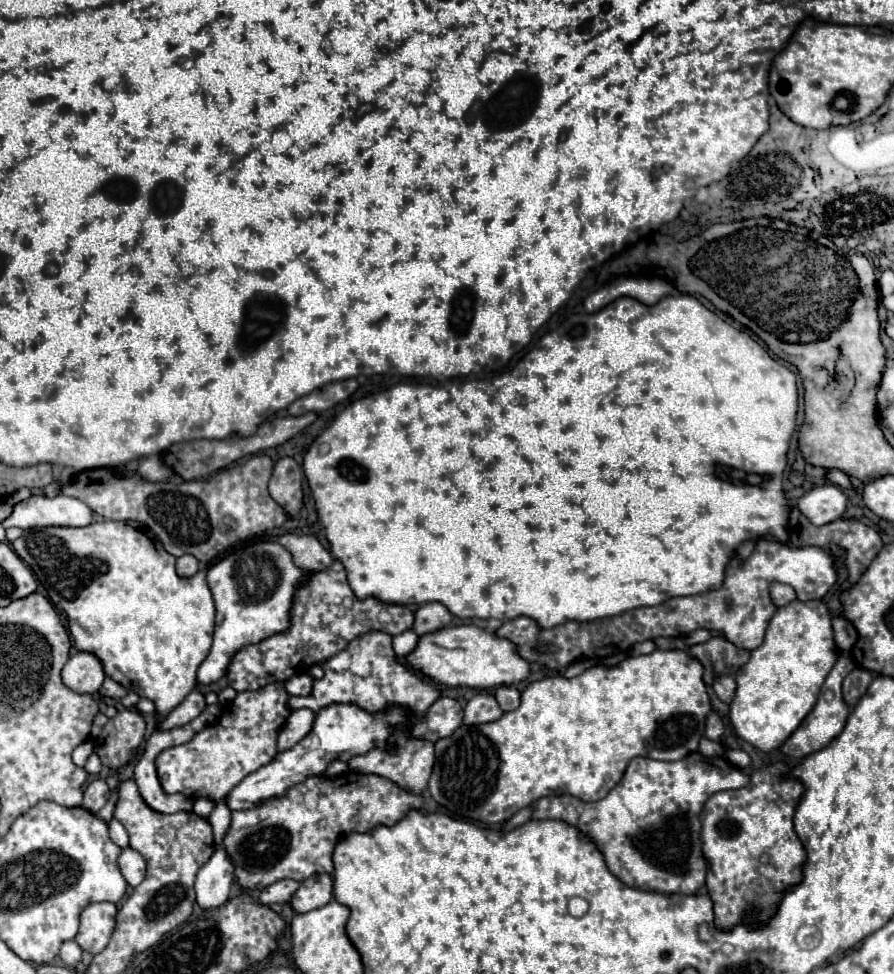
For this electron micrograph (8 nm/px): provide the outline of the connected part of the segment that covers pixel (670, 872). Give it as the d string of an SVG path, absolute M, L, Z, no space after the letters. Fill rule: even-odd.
M690 753L680 761L654 761L648 757L636 757L628 763L622 781L600 801L584 803L572 795L552 795L542 797L532 805L532 819L560 819L568 825L576 827L584 837L596 843L598 851L604 855L608 869L628 887L654 891L654 893L680 893L694 895L706 879L706 859L702 855L700 841L700 813L706 799L712 793L726 789L740 789L748 783L748 775L744 775L738 767L734 767L724 757L708 759L700 753Z

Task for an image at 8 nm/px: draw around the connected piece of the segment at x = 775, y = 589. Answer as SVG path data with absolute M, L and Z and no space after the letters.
M774 582L770 586L770 597L774 605L778 607L784 607L788 603L792 603L796 599L796 593L792 587L788 585Z

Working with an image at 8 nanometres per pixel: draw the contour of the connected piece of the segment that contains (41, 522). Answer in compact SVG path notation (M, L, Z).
M32 495L18 503L12 515L2 521L4 527L86 527L92 523L92 509L76 497L58 495L48 499L44 495Z

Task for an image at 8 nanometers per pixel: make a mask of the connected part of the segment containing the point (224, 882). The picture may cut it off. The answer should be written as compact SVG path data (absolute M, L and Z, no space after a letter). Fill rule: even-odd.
M216 845L214 855L196 875L196 903L202 909L214 909L228 901L234 881L234 863L224 851L224 845Z

